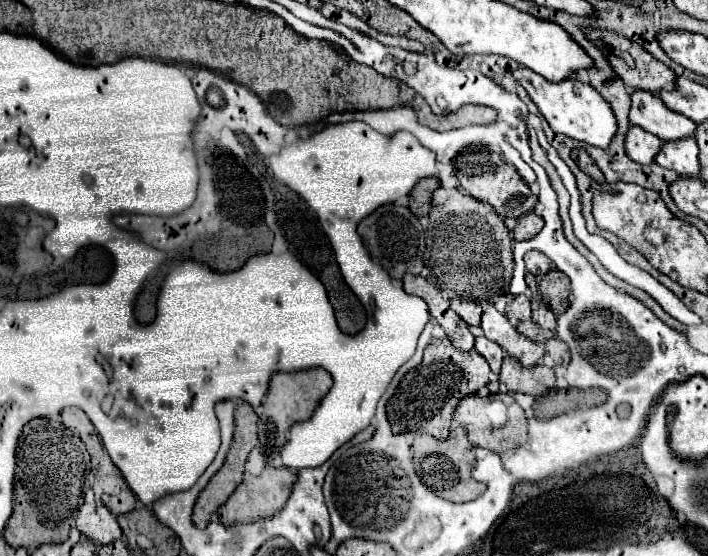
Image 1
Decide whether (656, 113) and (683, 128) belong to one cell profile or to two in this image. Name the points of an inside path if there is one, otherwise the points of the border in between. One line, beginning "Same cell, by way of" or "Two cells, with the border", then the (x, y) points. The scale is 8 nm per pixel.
Same cell, by way of (672, 129)

